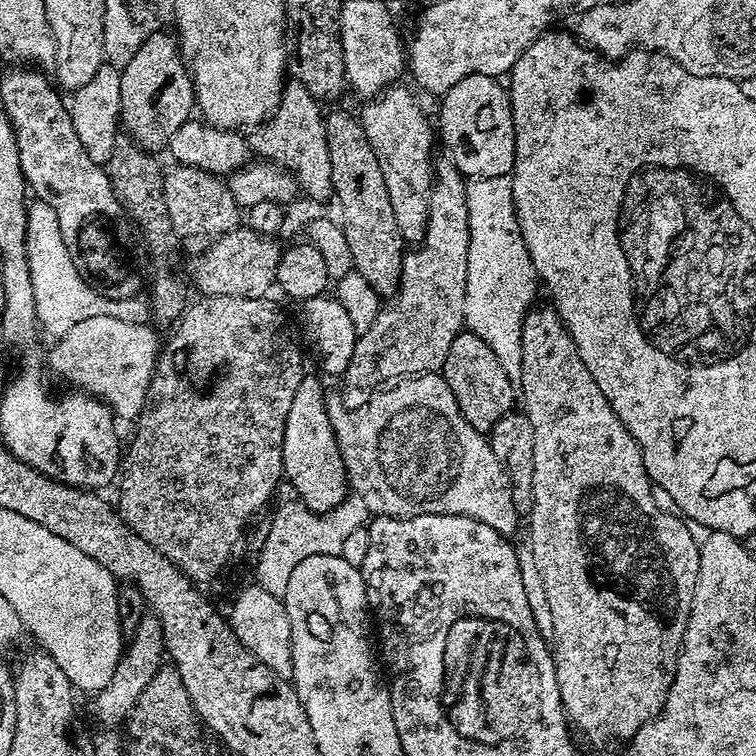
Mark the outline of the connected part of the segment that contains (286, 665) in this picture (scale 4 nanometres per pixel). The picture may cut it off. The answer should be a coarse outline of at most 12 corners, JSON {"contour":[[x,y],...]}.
{"contour":[[249,583],[232,633],[276,676],[294,670],[284,601]]}

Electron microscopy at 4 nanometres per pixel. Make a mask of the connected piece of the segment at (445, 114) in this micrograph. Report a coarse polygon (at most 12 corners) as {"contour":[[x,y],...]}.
{"contour":[[482,74],[443,93],[438,140],[465,178],[511,173],[505,85]]}

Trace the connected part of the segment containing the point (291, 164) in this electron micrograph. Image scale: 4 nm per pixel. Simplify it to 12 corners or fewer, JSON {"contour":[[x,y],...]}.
{"contour":[[289,79],[279,106],[246,144],[333,199],[325,113]]}

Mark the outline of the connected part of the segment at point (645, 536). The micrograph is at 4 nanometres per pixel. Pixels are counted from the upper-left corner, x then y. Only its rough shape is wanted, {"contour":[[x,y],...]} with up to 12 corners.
{"contour":[[556,309],[530,543],[590,743],[660,715],[700,545]]}

